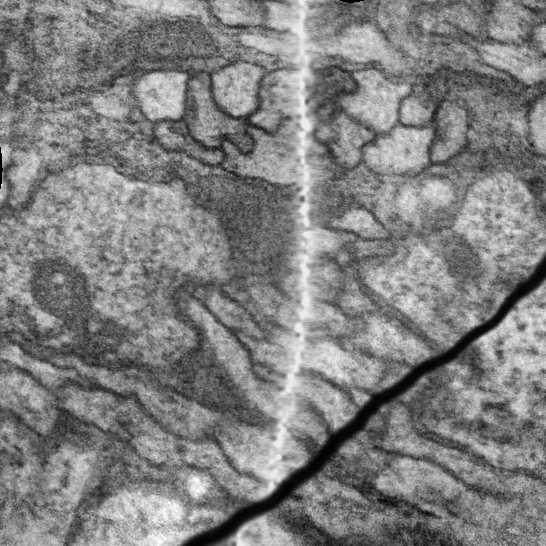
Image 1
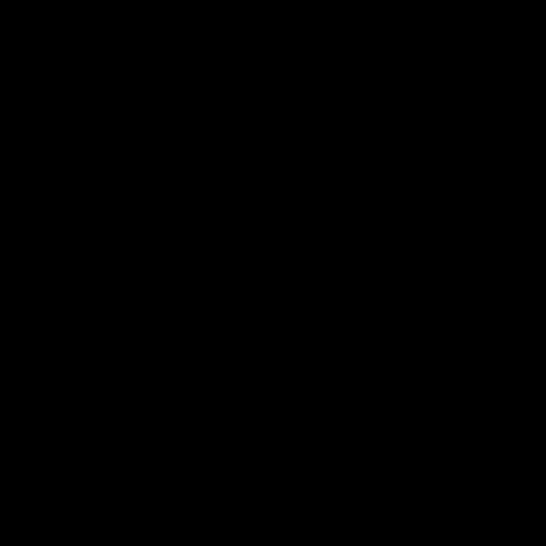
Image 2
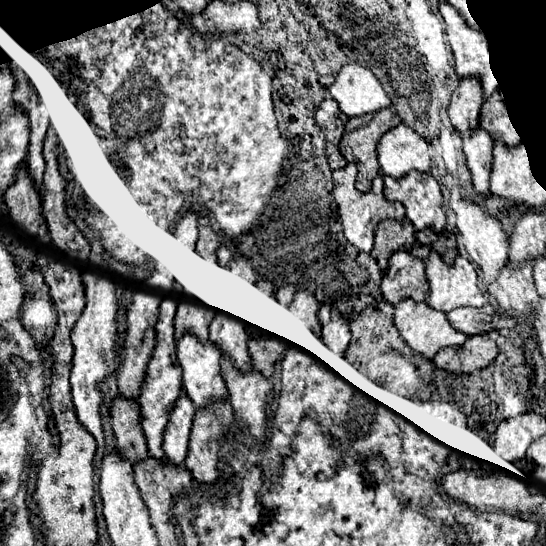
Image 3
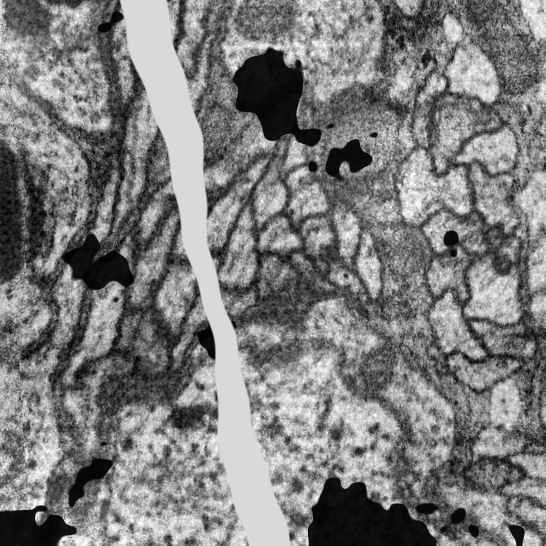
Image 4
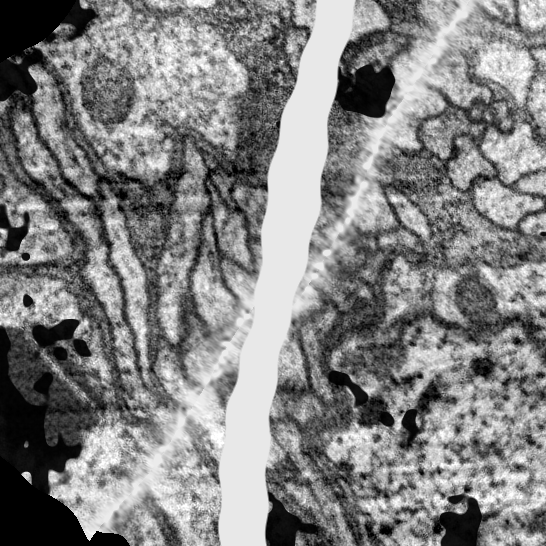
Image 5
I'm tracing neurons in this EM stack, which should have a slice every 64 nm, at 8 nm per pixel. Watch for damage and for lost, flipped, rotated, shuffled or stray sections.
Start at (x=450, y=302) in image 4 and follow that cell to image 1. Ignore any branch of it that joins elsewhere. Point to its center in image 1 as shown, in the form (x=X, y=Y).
(x=406, y=151)

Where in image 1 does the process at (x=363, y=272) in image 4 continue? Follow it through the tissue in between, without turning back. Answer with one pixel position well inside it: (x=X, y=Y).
(x=361, y=221)

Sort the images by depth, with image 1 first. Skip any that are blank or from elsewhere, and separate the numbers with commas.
1, 3, 5, 4

